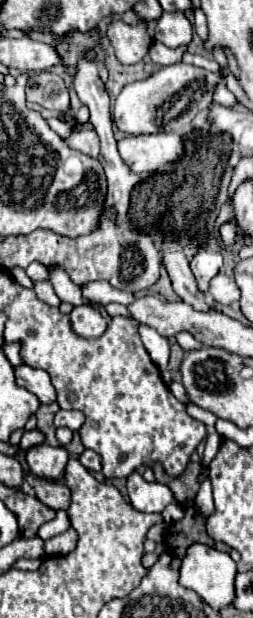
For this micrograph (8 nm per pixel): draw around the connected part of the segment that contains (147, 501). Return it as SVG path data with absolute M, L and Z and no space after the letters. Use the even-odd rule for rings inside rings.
M138 471L130 473L130 477L126 479L126 487L132 507L142 513L162 513L162 509L174 501L172 491L166 485L156 481L148 483Z

